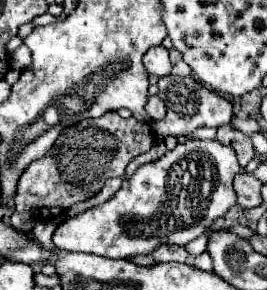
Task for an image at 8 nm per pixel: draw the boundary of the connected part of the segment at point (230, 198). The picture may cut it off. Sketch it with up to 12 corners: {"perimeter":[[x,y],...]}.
{"perimeter":[[184,139],[54,245],[110,259],[186,245],[236,203],[226,145]]}

